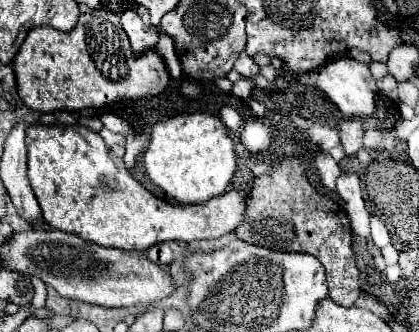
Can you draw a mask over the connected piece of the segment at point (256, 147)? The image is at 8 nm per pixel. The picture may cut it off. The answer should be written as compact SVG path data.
M247 121L241 133L241 143L251 151L251 153L259 153L265 151L271 143L271 133L269 127L261 121Z

